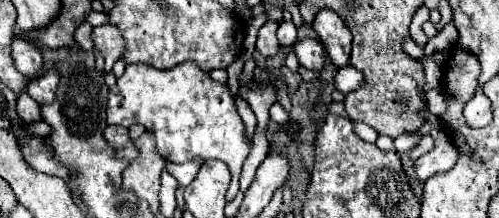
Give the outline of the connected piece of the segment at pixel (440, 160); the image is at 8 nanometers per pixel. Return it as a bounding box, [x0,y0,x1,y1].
[414,125,458,183]

